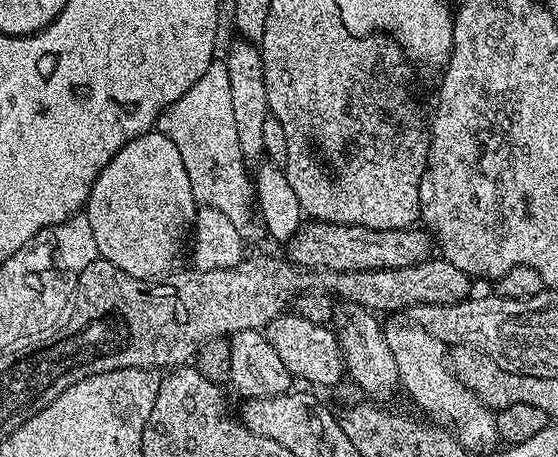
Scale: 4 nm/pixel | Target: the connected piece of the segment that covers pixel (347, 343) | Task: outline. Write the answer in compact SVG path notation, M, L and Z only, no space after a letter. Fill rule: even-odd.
M348 301L342 302L334 310L333 325L341 347L344 366L348 376L367 393L371 395L387 395L394 388L397 389L399 375L393 353L386 341L384 326L374 312L366 307L358 306Z

